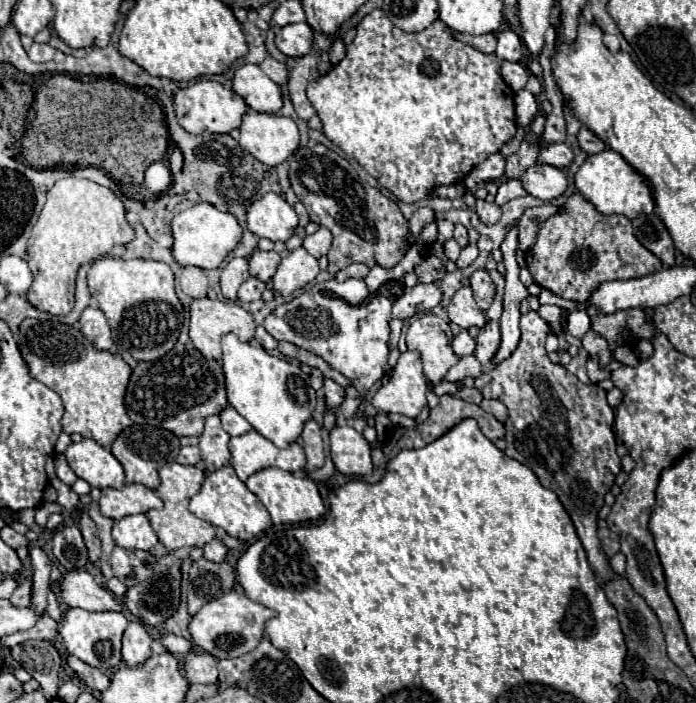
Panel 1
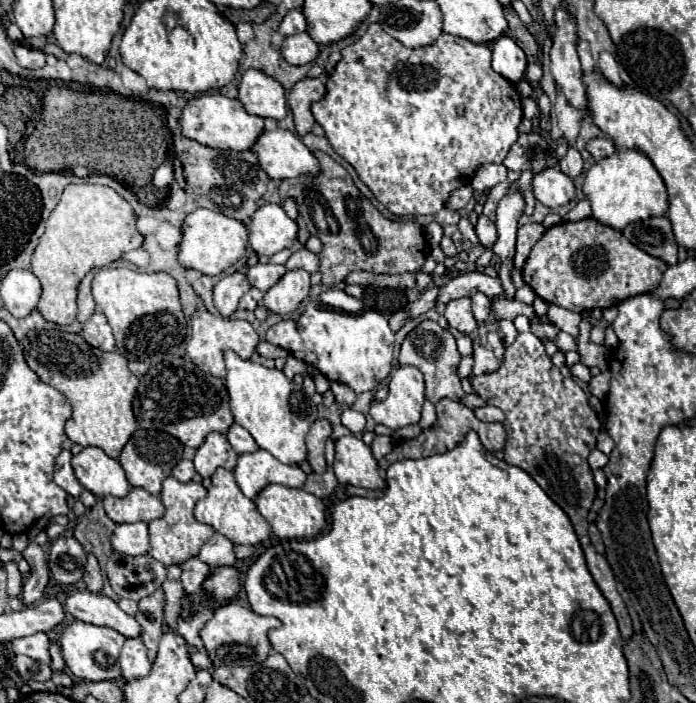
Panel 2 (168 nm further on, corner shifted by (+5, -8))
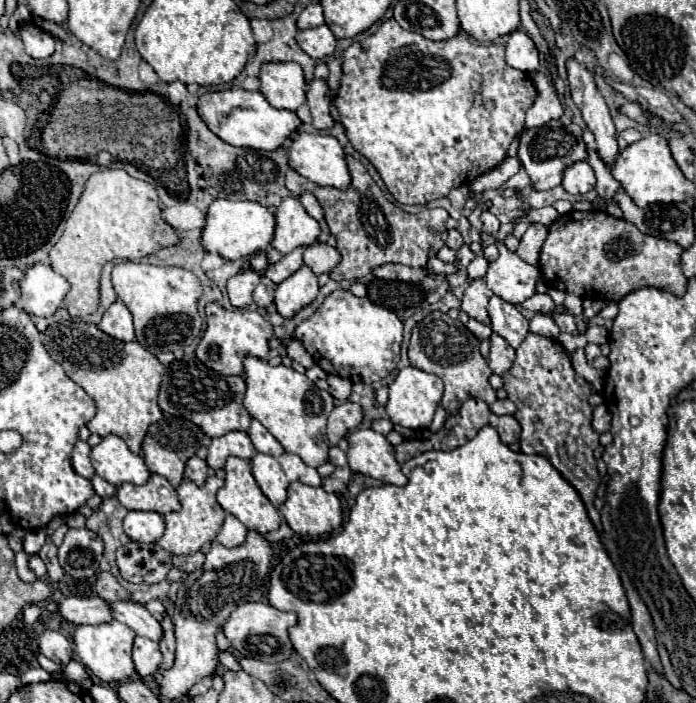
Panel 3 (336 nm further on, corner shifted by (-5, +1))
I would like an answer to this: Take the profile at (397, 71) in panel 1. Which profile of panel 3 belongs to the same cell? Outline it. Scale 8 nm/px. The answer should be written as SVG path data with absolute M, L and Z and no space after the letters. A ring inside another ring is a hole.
M392 18L376 34L348 46L342 60L344 76L334 100L340 122L352 146L374 164L388 192L400 204L428 204L496 168L506 158L512 138L524 128L524 114L536 100L534 82L504 62L502 44L480 44L466 32L444 42L432 42L400 28Z

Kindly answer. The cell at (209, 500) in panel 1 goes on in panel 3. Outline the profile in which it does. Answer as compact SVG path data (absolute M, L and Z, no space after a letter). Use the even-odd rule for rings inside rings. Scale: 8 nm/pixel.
M230 456L230 458L226 460L224 470L226 470L226 480L224 480L226 484L224 484L224 488L218 492L218 504L220 504L228 514L236 516L246 528L254 528L254 530L258 530L258 532L262 532L262 534L272 532L272 530L278 530L278 526L280 526L280 522L282 522L282 516L280 516L278 508L274 508L274 506L270 504L270 500L262 494L260 486L256 484L256 480L254 480L254 476L252 476L252 466L250 466L250 462L248 462L248 460L242 460L242 458Z

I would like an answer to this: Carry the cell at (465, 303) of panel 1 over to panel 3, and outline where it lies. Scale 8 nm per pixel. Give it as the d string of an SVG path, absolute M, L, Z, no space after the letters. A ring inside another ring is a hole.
M482 278L472 280L470 286L464 292L462 310L470 318L476 318L478 322L490 326L490 318L488 318L488 300L490 300L490 296L492 296L492 290L486 286L486 282Z

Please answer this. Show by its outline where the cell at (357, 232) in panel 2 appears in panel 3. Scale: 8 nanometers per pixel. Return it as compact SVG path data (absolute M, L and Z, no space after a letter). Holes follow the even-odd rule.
M348 156L348 164L352 174L352 186L346 190L322 188L306 180L292 168L286 172L286 188L294 196L312 192L326 210L326 222L330 226L330 232L338 238L336 248L342 254L342 262L336 266L330 278L336 282L354 282L388 262L406 264L410 268L426 268L428 258L436 256L436 252L446 244L446 220L450 218L448 212L444 208L424 208L422 212L418 212L418 216L408 214L402 208L394 206L390 200L386 200L384 192L356 158Z

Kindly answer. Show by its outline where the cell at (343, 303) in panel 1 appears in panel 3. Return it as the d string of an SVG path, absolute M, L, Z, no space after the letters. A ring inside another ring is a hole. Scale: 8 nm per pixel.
M334 290L330 296L326 296L324 304L314 312L314 316L296 328L294 338L304 344L304 348L312 354L316 364L320 364L324 370L336 370L340 376L348 376L352 382L372 384L388 376L400 360L402 322L394 312L372 304L368 298L358 298L350 290Z

